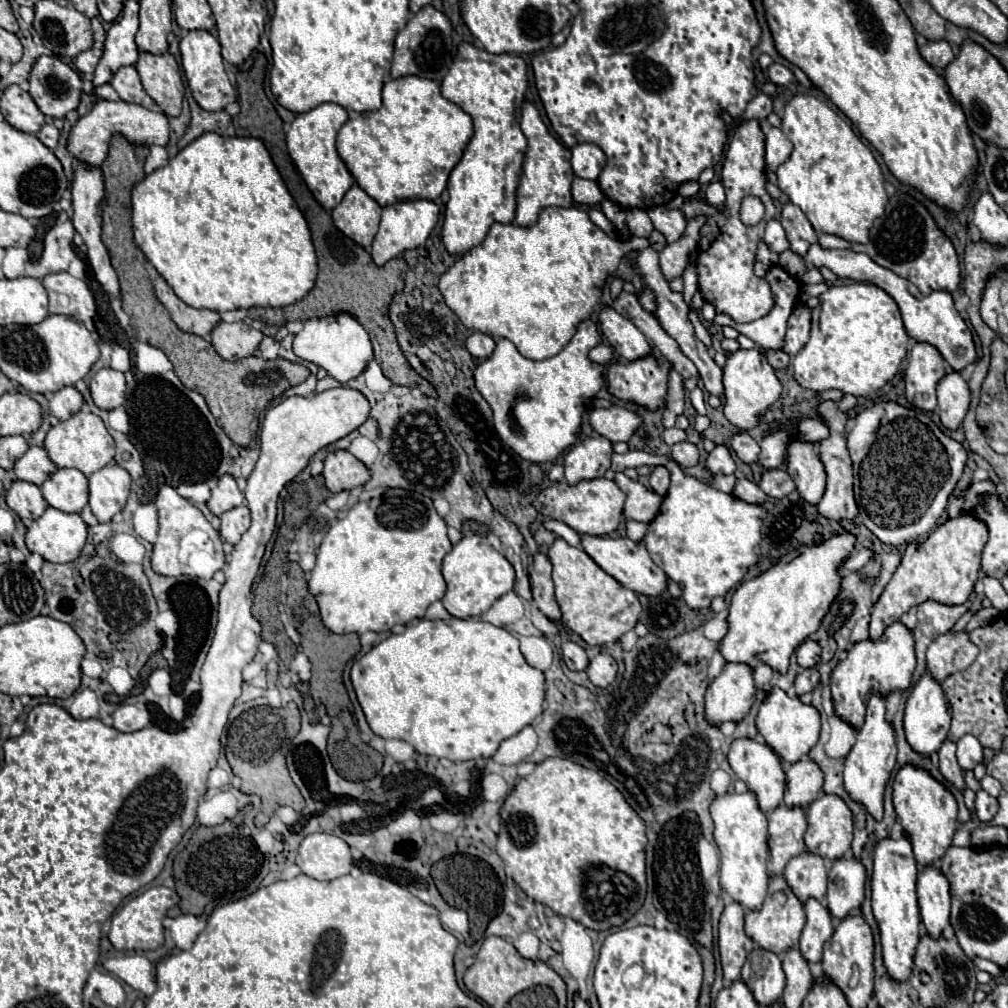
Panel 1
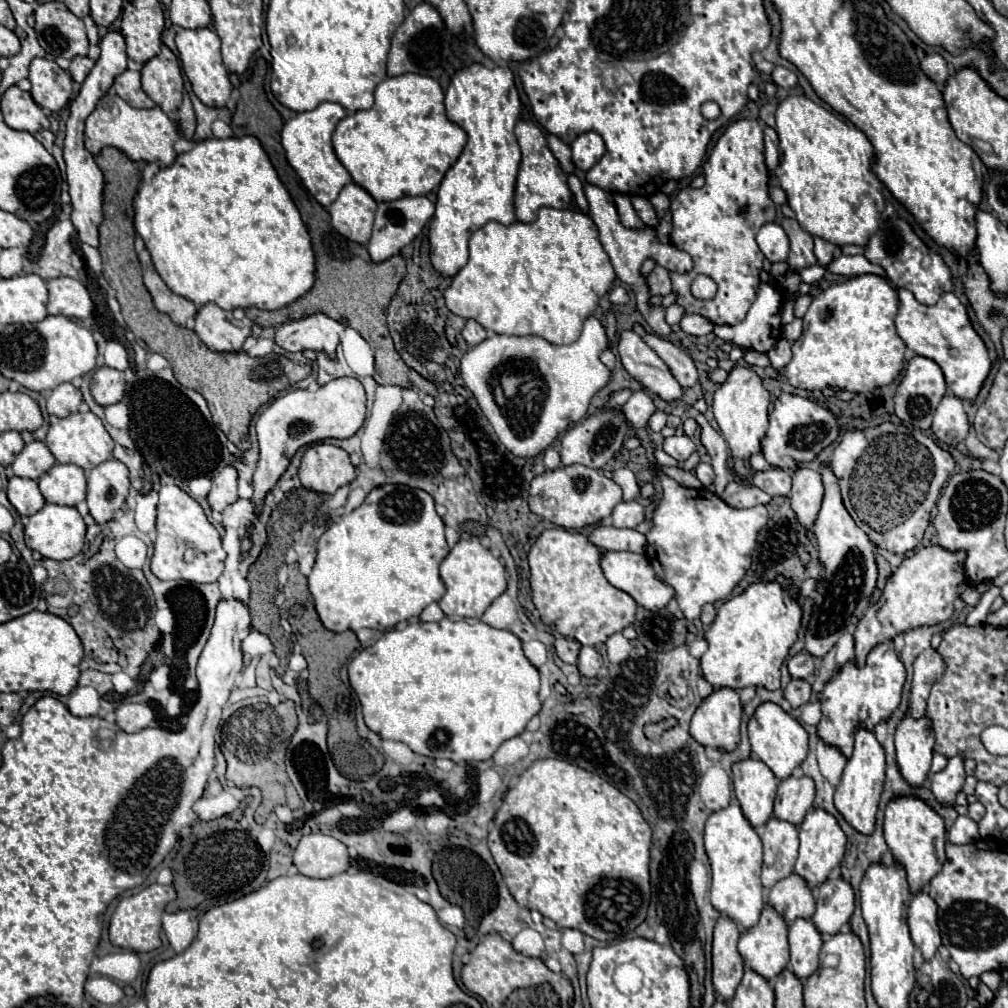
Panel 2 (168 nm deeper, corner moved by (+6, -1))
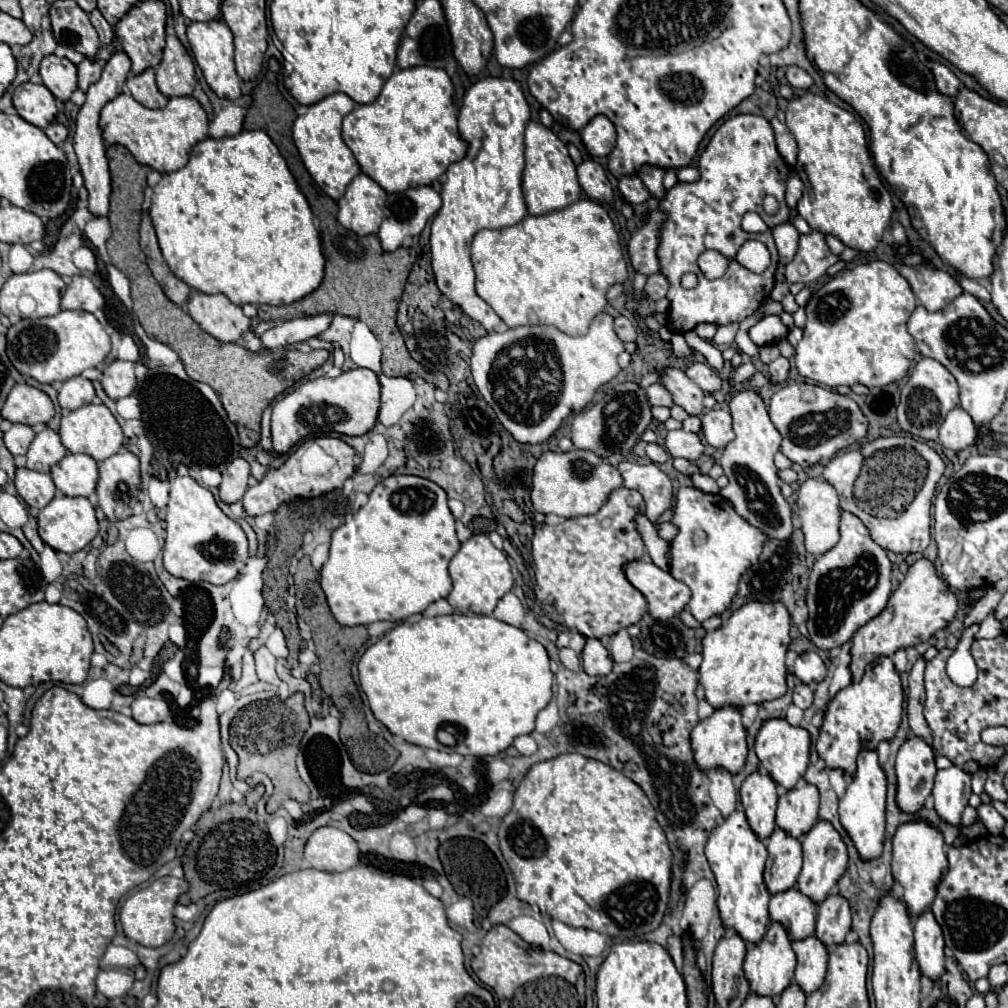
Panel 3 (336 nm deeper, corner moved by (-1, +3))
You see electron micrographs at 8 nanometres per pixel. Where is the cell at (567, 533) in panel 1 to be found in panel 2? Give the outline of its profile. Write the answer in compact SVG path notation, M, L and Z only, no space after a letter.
M597 526L587 532L587 538L601 550L631 550L641 554L645 546L643 534L639 534L637 530L621 530L615 526Z

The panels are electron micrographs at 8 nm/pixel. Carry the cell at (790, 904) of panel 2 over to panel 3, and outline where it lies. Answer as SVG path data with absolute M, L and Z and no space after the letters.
M796 888L770 898L770 920L786 928L792 940L802 940L814 934L816 904Z

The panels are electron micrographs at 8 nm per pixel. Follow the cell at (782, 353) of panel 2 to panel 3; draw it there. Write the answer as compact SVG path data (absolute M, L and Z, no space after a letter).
M780 356L772 364L768 364L768 368L770 368L770 382L772 384L784 384L788 380L788 358Z

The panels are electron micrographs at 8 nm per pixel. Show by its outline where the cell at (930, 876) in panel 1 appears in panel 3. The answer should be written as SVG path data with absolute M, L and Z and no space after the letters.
M926 910L914 922L914 940L916 940L916 962L922 976L928 976L936 982L944 974L944 938L934 914Z

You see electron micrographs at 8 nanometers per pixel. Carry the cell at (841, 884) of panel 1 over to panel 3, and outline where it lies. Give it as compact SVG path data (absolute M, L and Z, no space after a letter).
M828 896L822 904L818 904L816 914L816 938L828 948L842 944L846 934L850 932L850 906L842 896Z

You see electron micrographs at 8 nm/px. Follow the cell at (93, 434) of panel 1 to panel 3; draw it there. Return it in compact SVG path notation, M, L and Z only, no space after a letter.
M86 404L86 406L62 416L60 438L62 438L62 444L70 452L74 452L74 454L84 452L84 454L92 456L96 462L106 460L106 458L114 456L116 452L120 452L122 442L124 442L124 434L122 434L118 420L112 416L112 412L104 404Z

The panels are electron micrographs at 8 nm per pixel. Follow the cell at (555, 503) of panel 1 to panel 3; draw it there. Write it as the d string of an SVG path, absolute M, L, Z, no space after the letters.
M574 448L568 452L544 452L534 466L530 500L534 510L542 514L556 514L562 518L590 516L596 514L608 494L620 486L620 472L604 458L598 458L592 450Z

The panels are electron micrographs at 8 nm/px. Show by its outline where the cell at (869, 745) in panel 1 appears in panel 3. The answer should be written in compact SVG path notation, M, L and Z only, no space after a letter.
M864 750L858 756L858 770L852 778L852 782L846 788L844 798L840 800L840 822L842 828L848 832L848 836L854 842L854 848L858 850L860 858L864 862L880 858L882 856L882 846L884 846L884 806L886 806L886 774L878 764L876 752Z

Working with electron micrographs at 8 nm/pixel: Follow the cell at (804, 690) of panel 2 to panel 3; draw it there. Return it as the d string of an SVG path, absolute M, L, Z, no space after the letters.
M798 682L794 688L794 704L802 710L808 710L812 706L812 688L804 682Z

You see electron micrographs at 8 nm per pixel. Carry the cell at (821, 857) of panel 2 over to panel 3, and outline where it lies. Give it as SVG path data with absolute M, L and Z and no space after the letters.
M818 820L816 826L802 838L802 850L804 850L804 866L802 866L802 872L798 876L798 886L796 888L804 896L808 896L814 904L820 904L830 896L838 878L846 872L846 864L848 864L846 844L842 842L840 834L832 828L830 822Z

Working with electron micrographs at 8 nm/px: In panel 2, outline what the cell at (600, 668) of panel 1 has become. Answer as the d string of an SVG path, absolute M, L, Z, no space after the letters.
M583 646L581 652L579 652L579 662L577 662L579 672L583 676L587 676L587 678L595 678L599 674L601 666L603 666L601 654L595 648L591 648L591 646Z

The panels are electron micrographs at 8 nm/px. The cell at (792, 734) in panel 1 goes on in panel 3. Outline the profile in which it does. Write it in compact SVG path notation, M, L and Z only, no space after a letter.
M774 718L774 720L764 722L764 726L760 728L754 750L756 750L760 764L772 776L772 780L784 790L792 790L798 784L798 780L804 776L808 760L810 760L808 758L810 756L810 734L800 726L790 726L786 720Z

